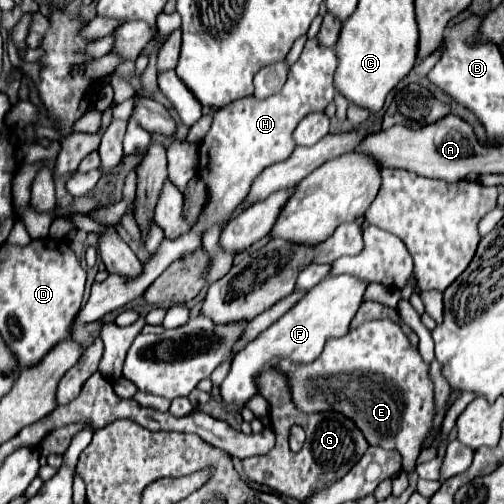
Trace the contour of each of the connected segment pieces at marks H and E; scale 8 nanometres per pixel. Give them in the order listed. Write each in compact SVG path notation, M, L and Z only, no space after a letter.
M308 39L304 45L304 51L300 59L290 67L288 79L284 87L268 97L268 99L236 99L230 105L216 111L212 127L208 135L200 141L200 165L198 175L206 183L208 201L202 209L198 221L192 225L190 231L168 239L164 237L156 253L148 257L146 263L142 263L142 273L138 277L122 277L122 275L108 275L102 283L94 283L94 289L90 291L88 303L80 309L76 323L90 323L96 319L102 319L106 313L126 305L128 301L140 297L146 287L176 259L194 253L194 249L202 247L202 235L206 229L218 225L224 227L228 219L232 217L234 209L244 201L254 177L266 167L276 161L286 159L294 151L292 131L296 125L314 111L324 111L328 103L334 99L334 87L332 87L332 75L336 69L336 53L328 47L322 47L316 39Z
M390 319L368 321L340 339L330 339L322 355L310 365L298 365L298 369L294 369L294 365L286 361L280 371L290 377L294 403L302 411L310 413L334 409L346 413L356 421L358 427L362 427L362 433L370 445L378 443L386 449L398 449L402 453L404 471L416 471L416 459L422 449L422 441L426 439L426 433L430 433L430 421L434 417L434 391L428 377L428 365L422 363L420 353L410 345L408 337L396 323L392 323Z

